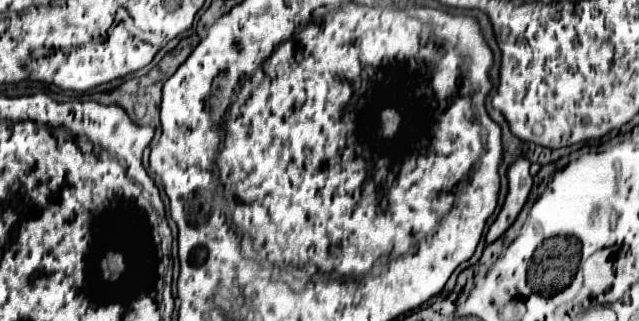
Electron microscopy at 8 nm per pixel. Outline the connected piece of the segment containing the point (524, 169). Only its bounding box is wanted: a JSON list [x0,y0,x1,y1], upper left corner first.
[485,158,533,244]

